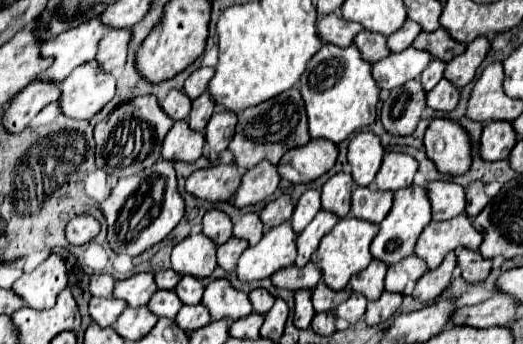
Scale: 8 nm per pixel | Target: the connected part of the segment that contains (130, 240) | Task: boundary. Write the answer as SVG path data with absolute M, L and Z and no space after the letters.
M159 159L139 175L119 179L111 195L101 203L101 211L107 217L107 241L115 253L135 257L165 239L185 215L185 201L177 191L175 161Z

